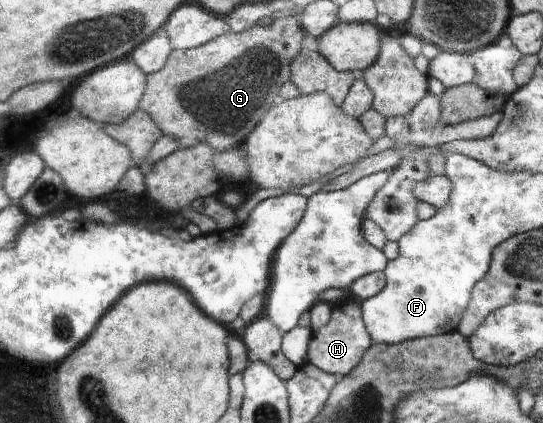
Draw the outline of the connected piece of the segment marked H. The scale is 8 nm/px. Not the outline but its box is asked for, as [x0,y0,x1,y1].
[308,296,373,378]

